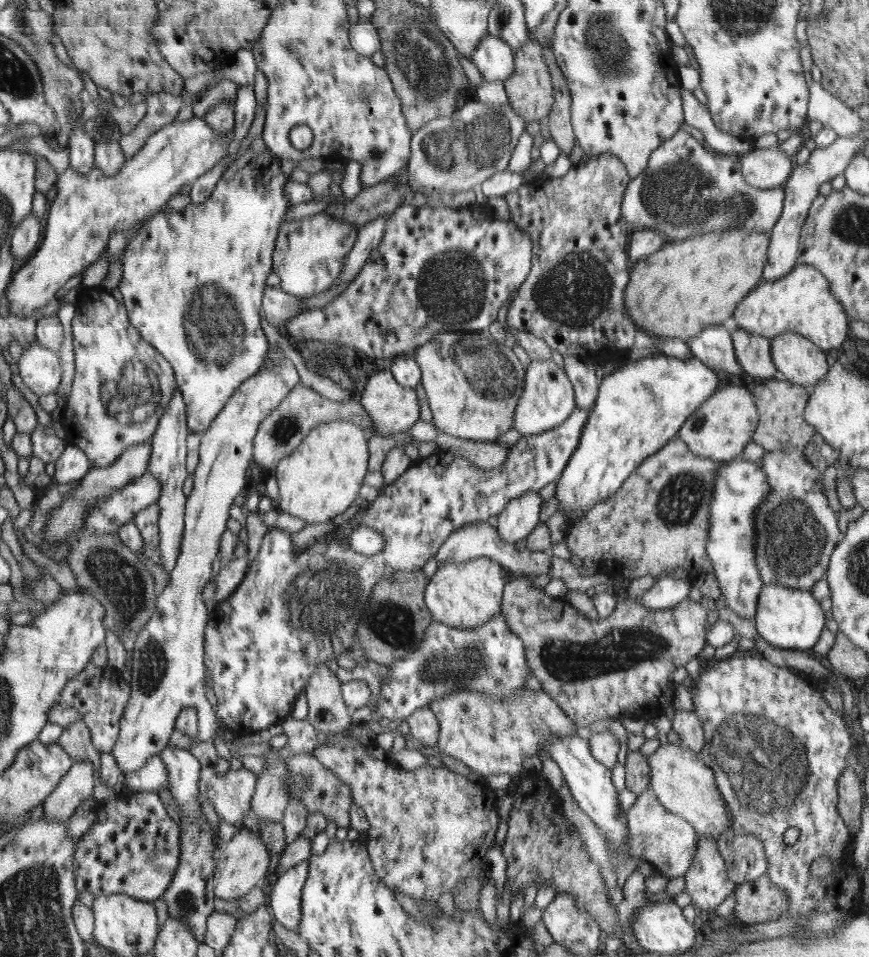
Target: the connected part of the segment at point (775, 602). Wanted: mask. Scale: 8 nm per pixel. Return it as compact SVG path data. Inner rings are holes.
M764 584L758 600L756 629L764 642L778 649L811 650L824 630L826 616L811 592L783 585Z

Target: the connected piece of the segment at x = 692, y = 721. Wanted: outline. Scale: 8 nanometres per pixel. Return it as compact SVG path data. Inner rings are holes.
M677 710L672 716L672 730L678 734L681 745L693 749L697 754L704 747L704 726L696 712Z

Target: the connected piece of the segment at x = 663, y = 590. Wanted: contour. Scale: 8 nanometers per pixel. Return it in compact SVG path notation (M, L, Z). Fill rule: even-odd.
M662 577L654 582L649 590L642 596L634 598L633 602L643 608L654 611L663 609L674 609L682 600L689 598L690 589L694 580L676 580L676 578Z

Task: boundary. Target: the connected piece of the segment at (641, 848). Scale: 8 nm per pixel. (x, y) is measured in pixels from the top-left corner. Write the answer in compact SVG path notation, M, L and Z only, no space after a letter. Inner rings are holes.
M644 791L638 795L634 805L626 811L627 827L630 834L628 855L648 860L654 870L667 877L685 876L686 870L692 865L694 851L698 847L700 835L697 830L682 817L666 810L657 795Z

